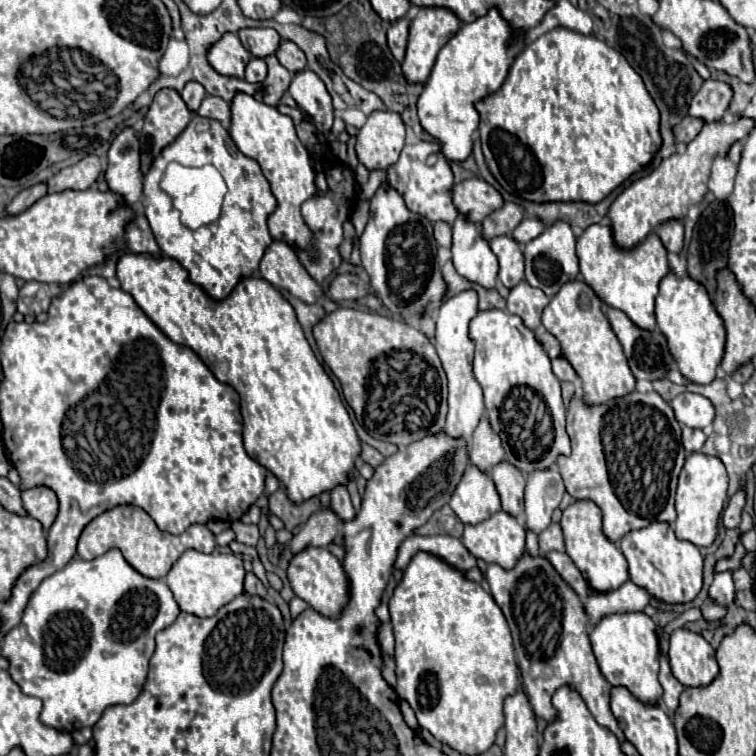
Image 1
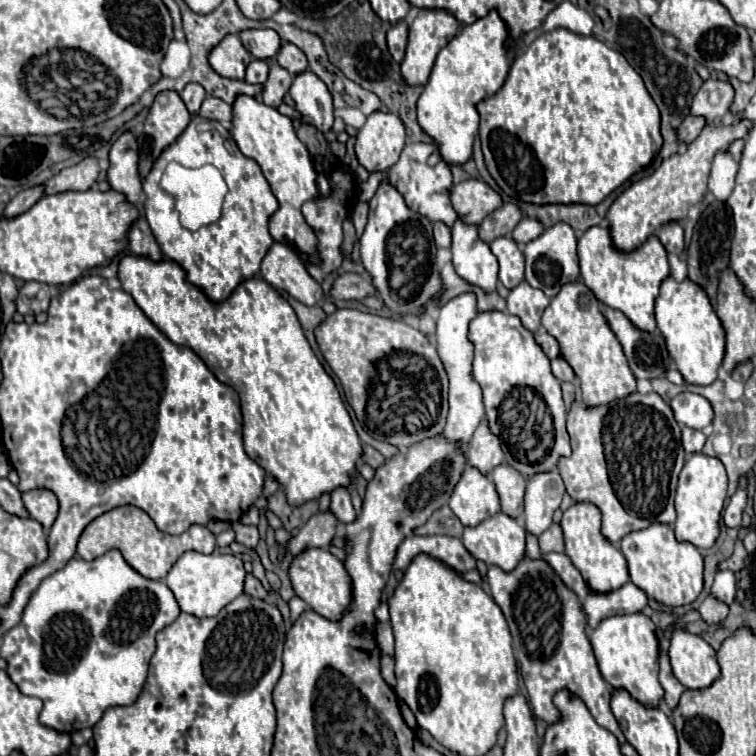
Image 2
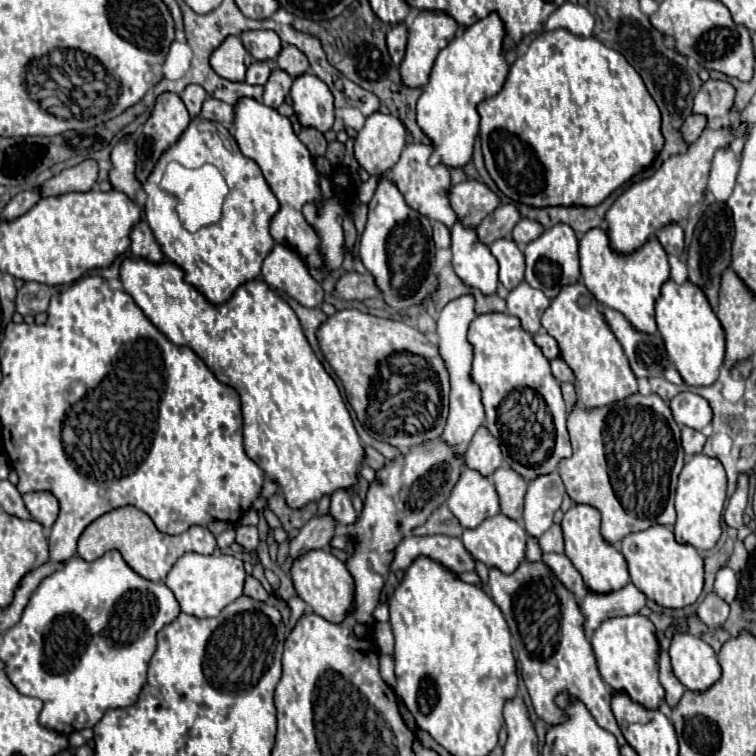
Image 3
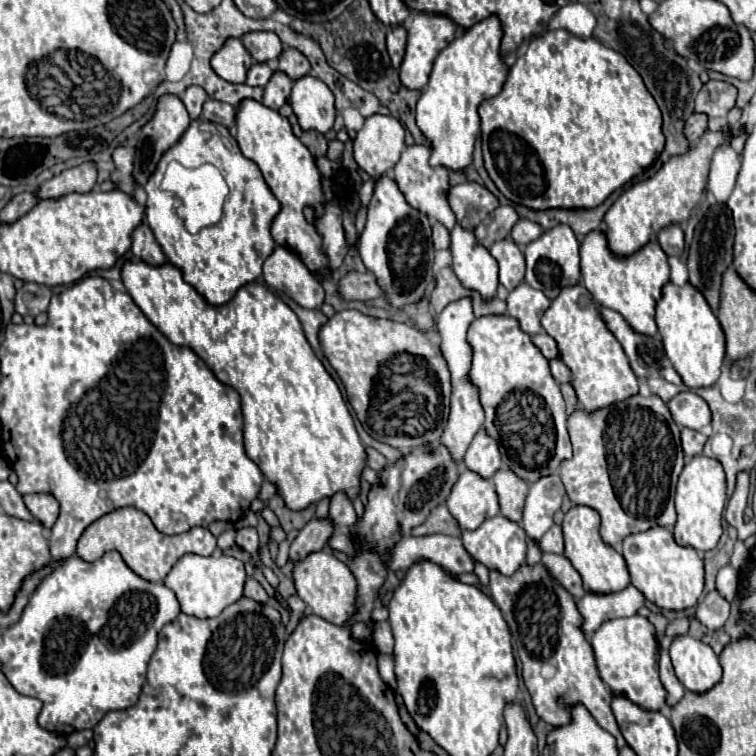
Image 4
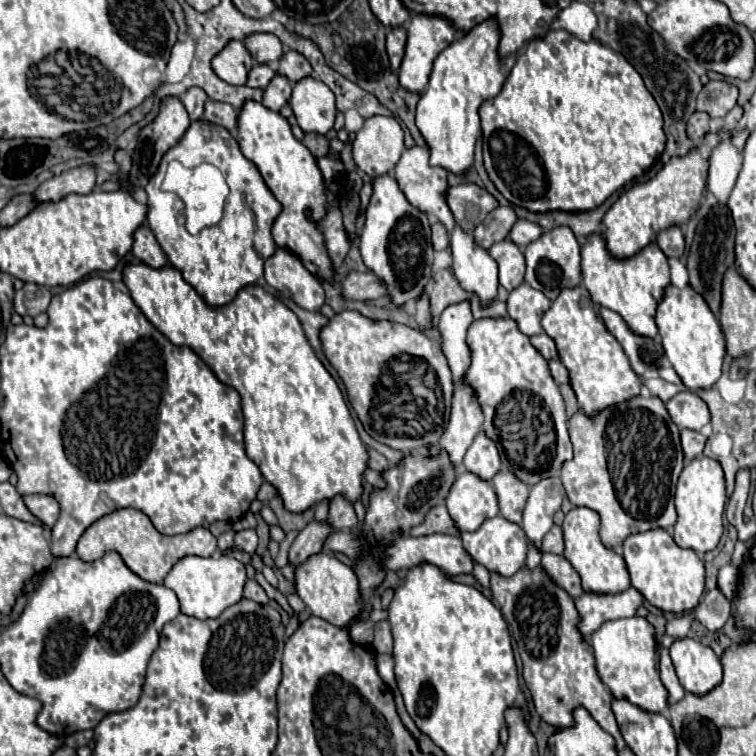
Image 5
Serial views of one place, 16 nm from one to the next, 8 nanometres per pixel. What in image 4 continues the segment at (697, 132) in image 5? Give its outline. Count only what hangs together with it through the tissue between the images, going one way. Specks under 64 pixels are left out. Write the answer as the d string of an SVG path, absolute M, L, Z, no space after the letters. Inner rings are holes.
M692 114L684 124L684 136L688 142L696 142L706 128L708 128L708 116L706 114Z

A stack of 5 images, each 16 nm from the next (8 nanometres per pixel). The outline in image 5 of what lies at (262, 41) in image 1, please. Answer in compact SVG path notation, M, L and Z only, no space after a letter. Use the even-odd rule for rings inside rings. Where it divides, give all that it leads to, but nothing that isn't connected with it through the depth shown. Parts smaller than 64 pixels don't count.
M256 32L246 36L244 46L258 64L276 64L284 52L280 40L270 32Z

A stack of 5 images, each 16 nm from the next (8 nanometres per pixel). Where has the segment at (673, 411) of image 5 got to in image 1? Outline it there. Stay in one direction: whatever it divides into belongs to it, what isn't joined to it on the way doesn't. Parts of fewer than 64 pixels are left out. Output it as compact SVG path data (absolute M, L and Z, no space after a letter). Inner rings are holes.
M694 392L678 394L670 402L670 406L674 408L676 420L690 428L706 428L708 424L712 424L714 416L716 416L712 402L706 396L700 396Z

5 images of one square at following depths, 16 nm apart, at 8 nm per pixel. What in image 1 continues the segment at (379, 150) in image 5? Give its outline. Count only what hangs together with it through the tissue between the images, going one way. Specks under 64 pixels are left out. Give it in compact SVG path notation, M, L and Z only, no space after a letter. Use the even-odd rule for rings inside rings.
M376 110L368 116L368 122L358 132L356 154L368 168L386 170L392 166L404 148L406 128L398 112Z

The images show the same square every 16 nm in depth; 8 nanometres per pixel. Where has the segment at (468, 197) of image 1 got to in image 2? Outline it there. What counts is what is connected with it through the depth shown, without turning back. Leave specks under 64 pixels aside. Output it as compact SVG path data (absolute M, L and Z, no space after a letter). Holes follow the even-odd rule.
M470 178L452 188L452 204L468 224L480 224L490 212L502 206L502 196L484 180Z

